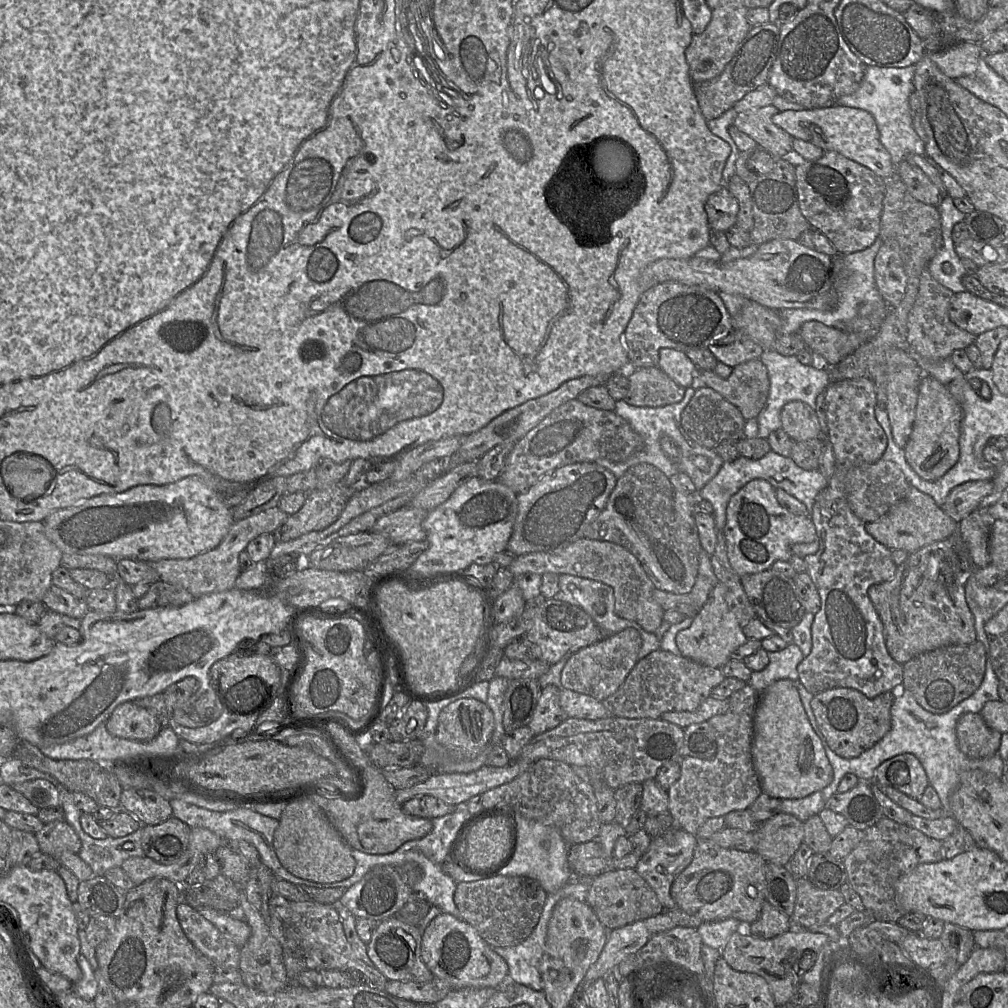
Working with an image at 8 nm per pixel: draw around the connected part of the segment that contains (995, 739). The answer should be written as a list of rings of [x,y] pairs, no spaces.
[[[968,712],[956,724],[958,748],[972,759],[990,758],[998,753],[1002,734],[987,726],[980,713]]]

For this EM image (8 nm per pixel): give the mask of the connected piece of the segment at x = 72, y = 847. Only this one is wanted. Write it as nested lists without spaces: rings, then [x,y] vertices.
[[[66,820],[44,824],[43,828],[35,833],[35,836],[40,851],[56,859],[63,851],[79,854],[81,849],[79,836]]]

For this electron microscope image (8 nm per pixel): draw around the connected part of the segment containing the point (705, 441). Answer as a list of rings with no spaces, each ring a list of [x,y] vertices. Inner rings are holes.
[[[709,387],[697,389],[681,413],[681,427],[698,445],[714,450],[727,439],[741,440],[744,437],[746,420],[740,410]]]

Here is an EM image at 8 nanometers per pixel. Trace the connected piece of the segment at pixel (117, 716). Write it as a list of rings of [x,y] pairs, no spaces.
[[[133,701],[118,705],[105,724],[110,734],[135,741],[150,741],[162,729],[153,713]]]

